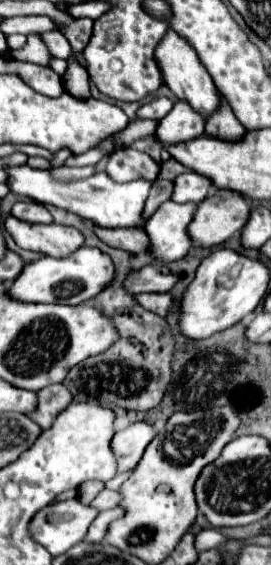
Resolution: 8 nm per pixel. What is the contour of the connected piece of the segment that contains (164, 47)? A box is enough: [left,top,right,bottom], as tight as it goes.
[155,30,219,116]

